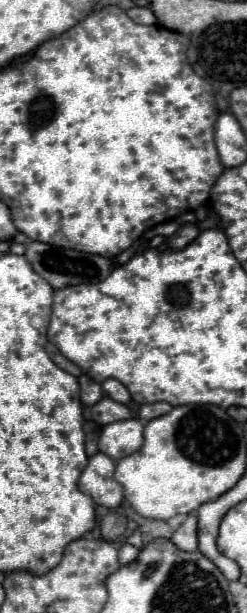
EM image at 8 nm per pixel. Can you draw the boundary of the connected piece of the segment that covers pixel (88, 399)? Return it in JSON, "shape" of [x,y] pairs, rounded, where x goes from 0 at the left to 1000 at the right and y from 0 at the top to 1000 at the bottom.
{"shape":[[[332,610],[316,617],[316,623],[324,623],[324,653],[332,653],[340,662],[372,662],[421,646],[413,630],[397,623],[381,623],[372,617],[356,617],[348,610]]]}

